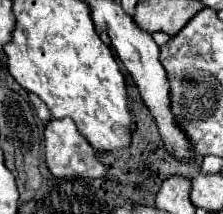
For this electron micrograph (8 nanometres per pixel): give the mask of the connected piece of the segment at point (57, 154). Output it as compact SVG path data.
M71 118L49 120L45 126L45 162L57 178L101 178L105 174L103 164L97 160L95 150L77 132Z

